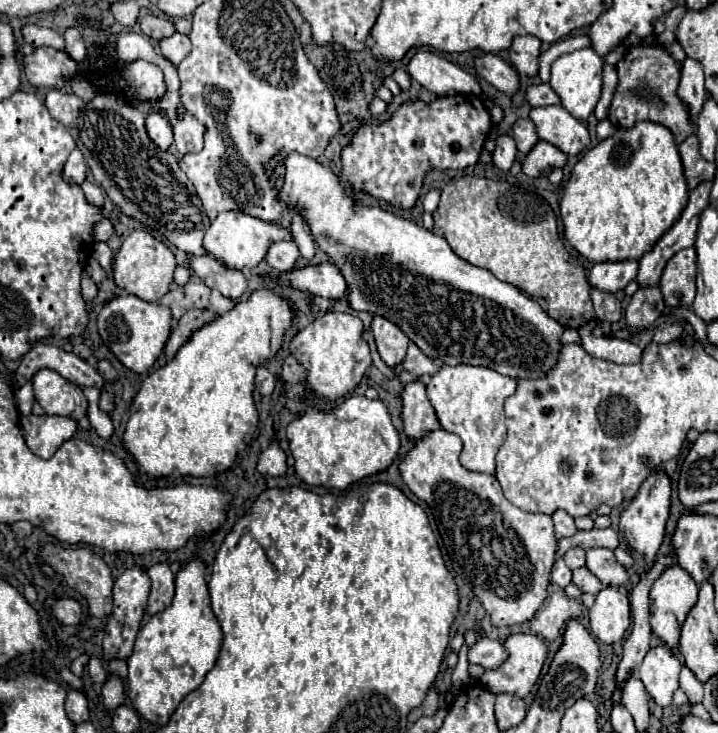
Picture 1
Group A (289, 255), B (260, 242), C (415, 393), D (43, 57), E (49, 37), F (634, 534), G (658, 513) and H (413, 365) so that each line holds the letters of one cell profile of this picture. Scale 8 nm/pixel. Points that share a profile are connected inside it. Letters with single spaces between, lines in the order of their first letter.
A
B
C
D
E
F G
H

